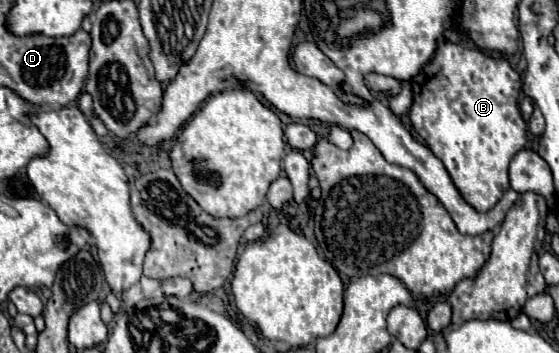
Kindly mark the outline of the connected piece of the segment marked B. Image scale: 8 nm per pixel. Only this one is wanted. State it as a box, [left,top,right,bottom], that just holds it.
[410,37,526,213]

